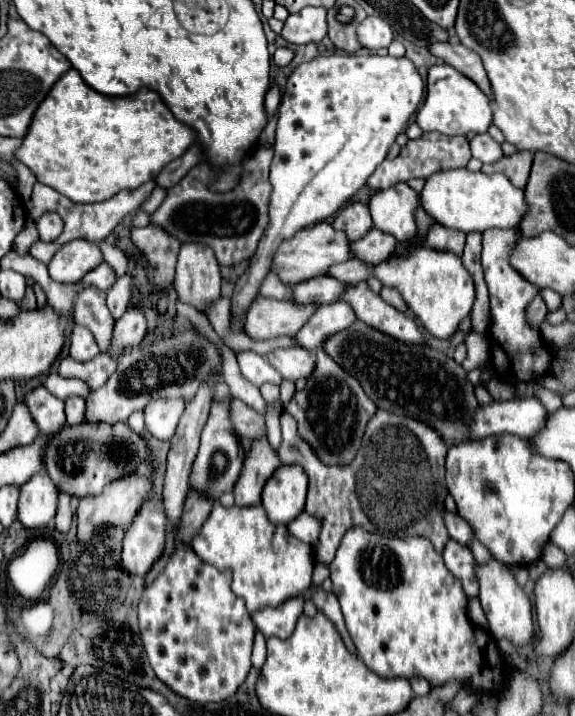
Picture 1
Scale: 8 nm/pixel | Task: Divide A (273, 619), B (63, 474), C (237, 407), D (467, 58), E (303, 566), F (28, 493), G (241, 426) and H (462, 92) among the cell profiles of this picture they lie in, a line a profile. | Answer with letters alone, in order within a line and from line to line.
A
B
C G
D
E
F
H

